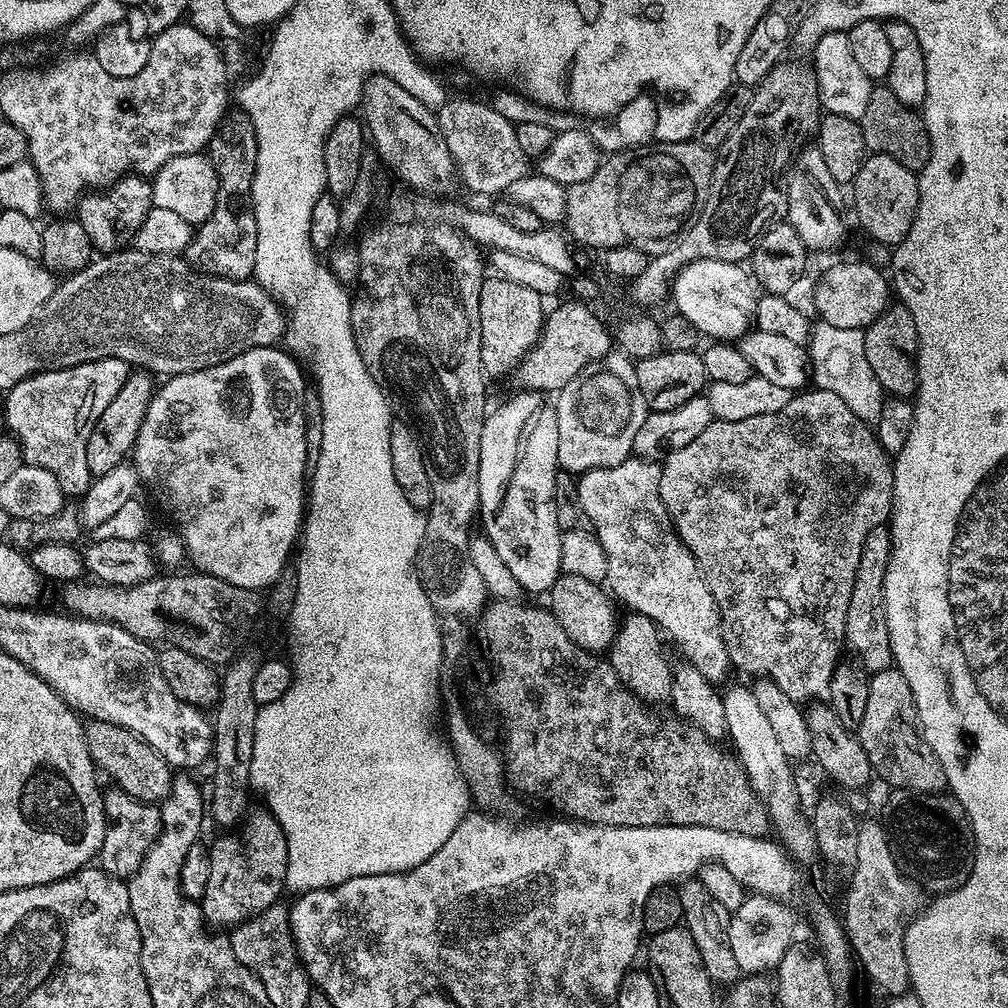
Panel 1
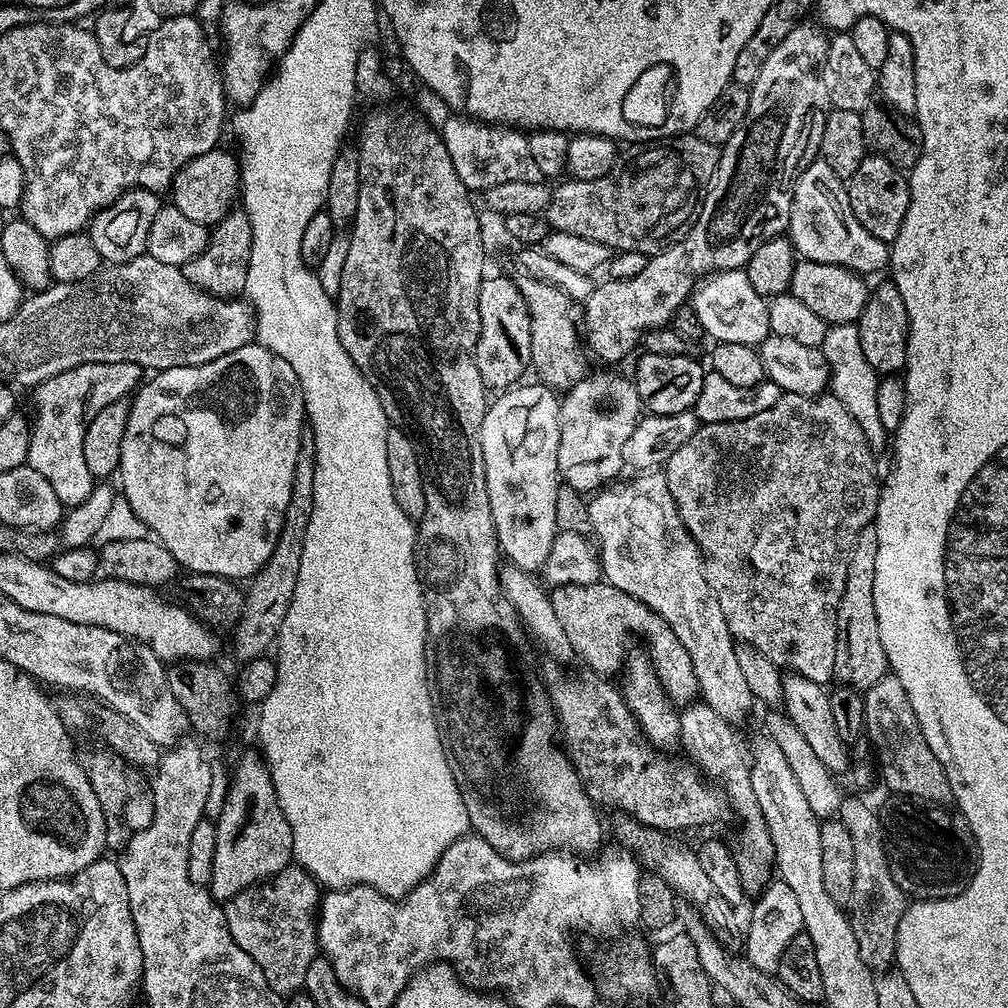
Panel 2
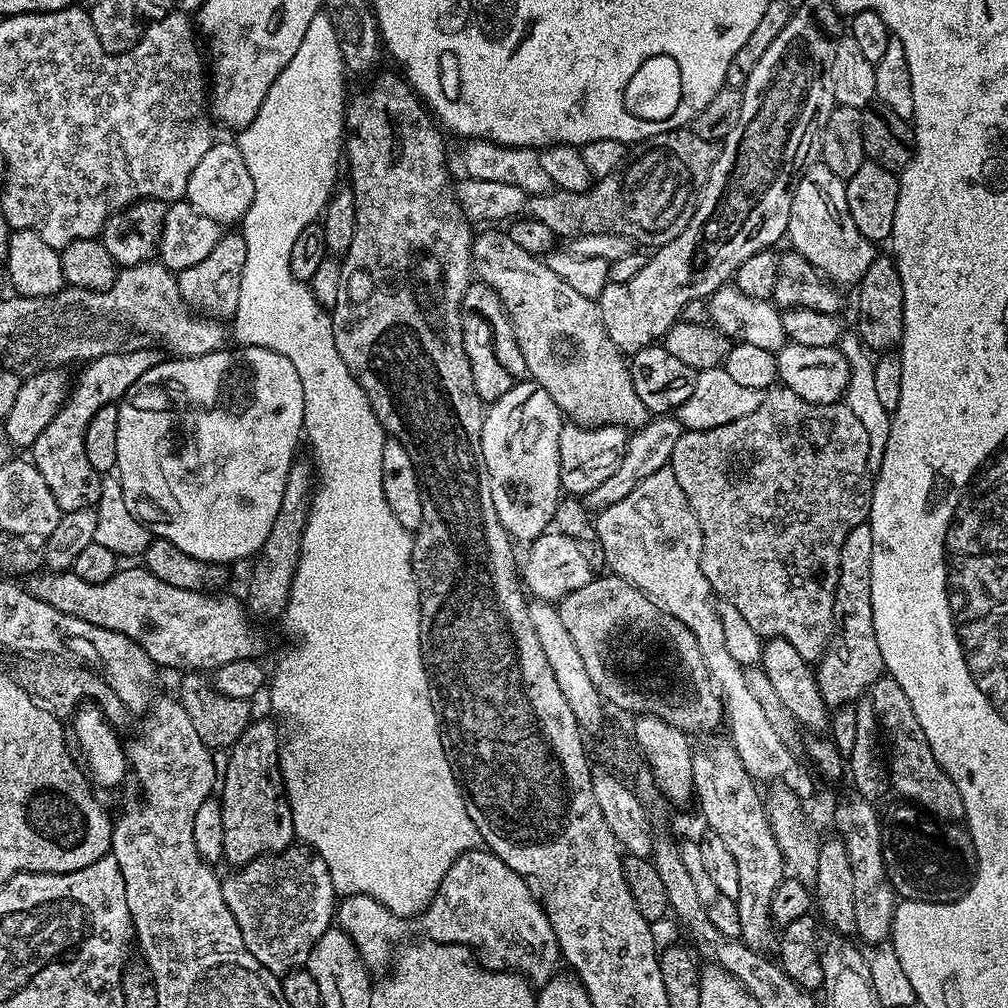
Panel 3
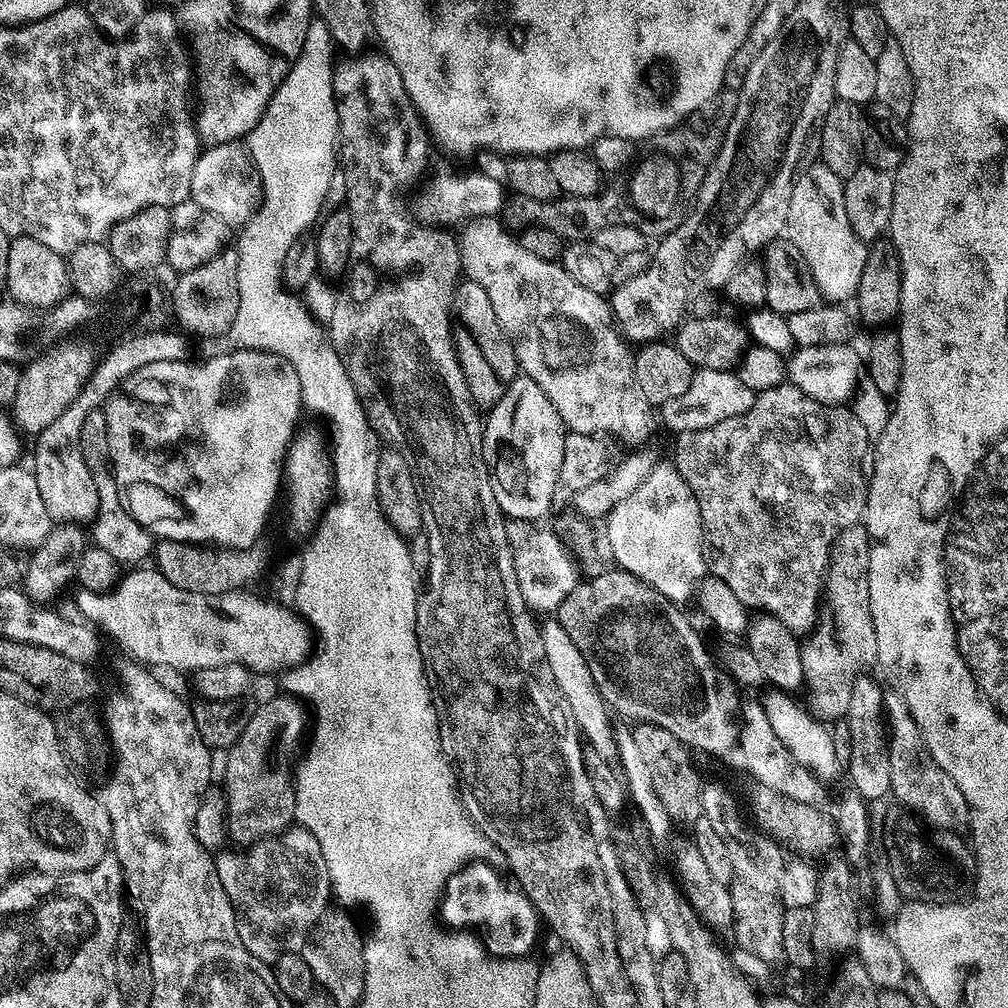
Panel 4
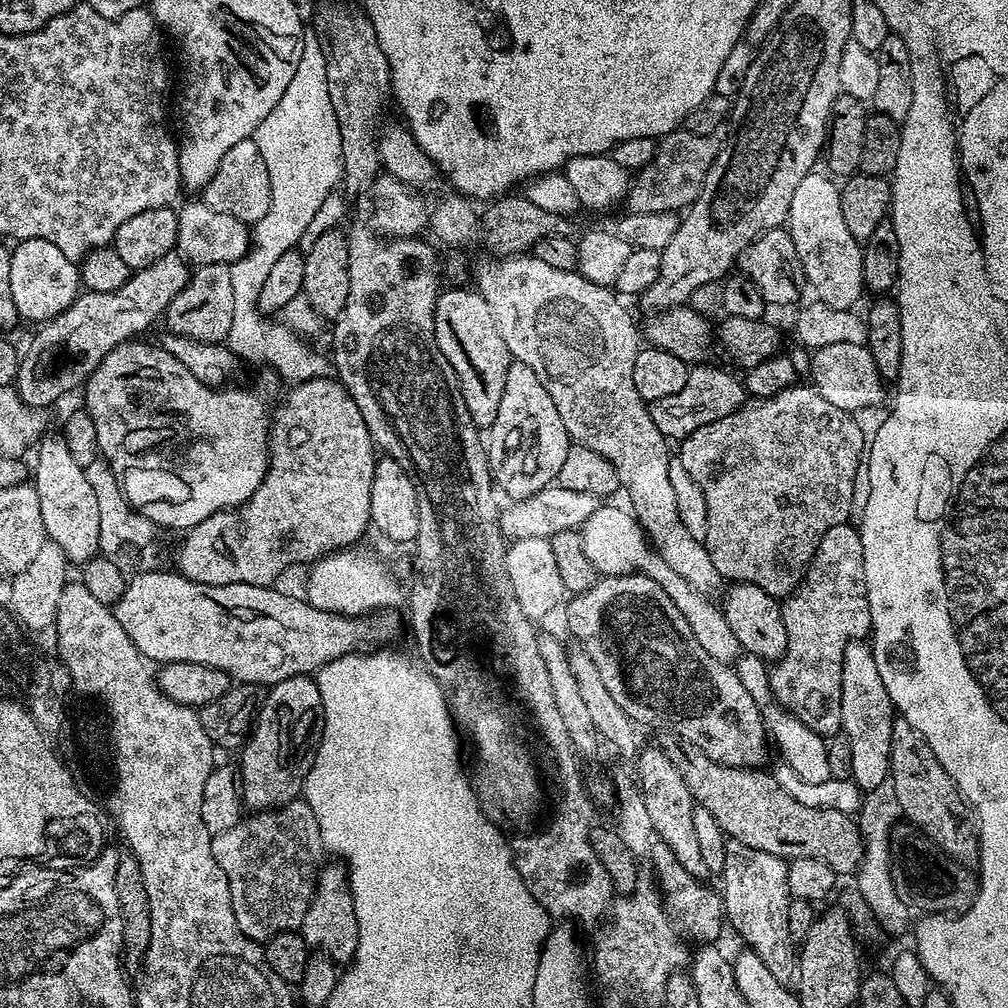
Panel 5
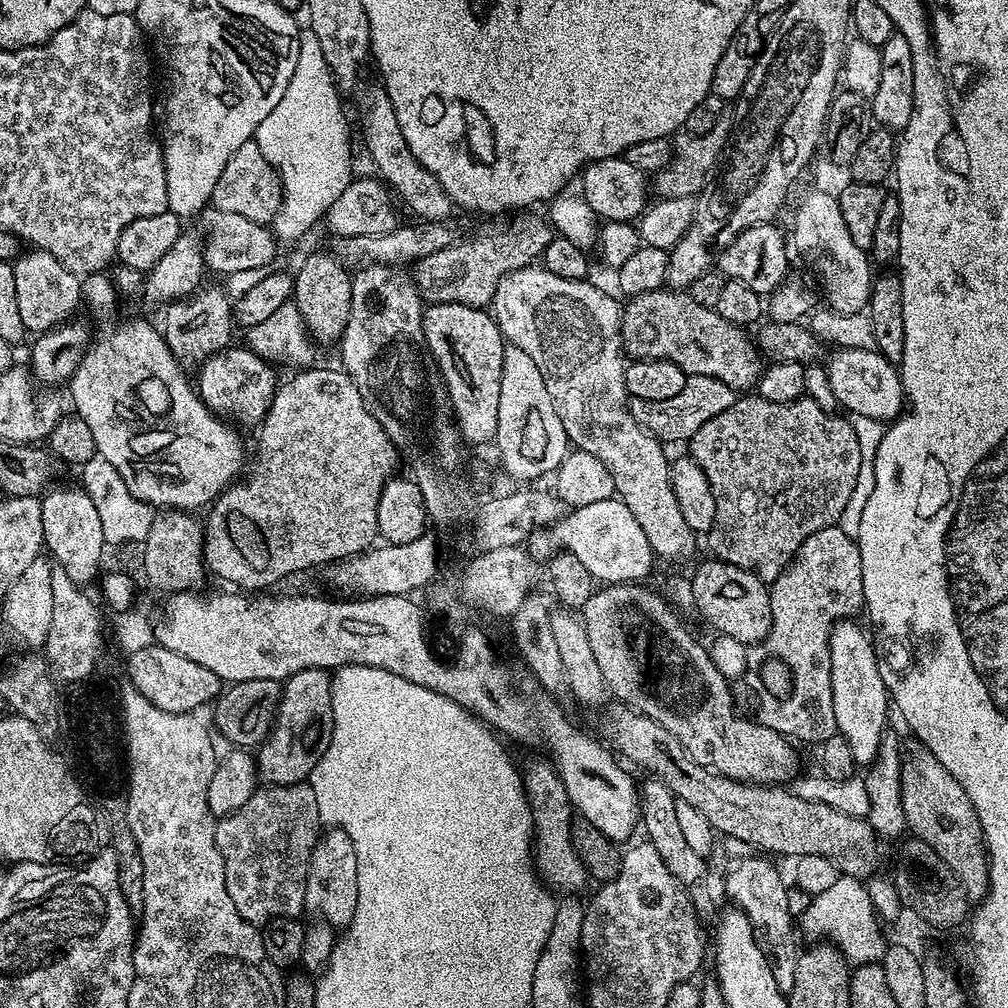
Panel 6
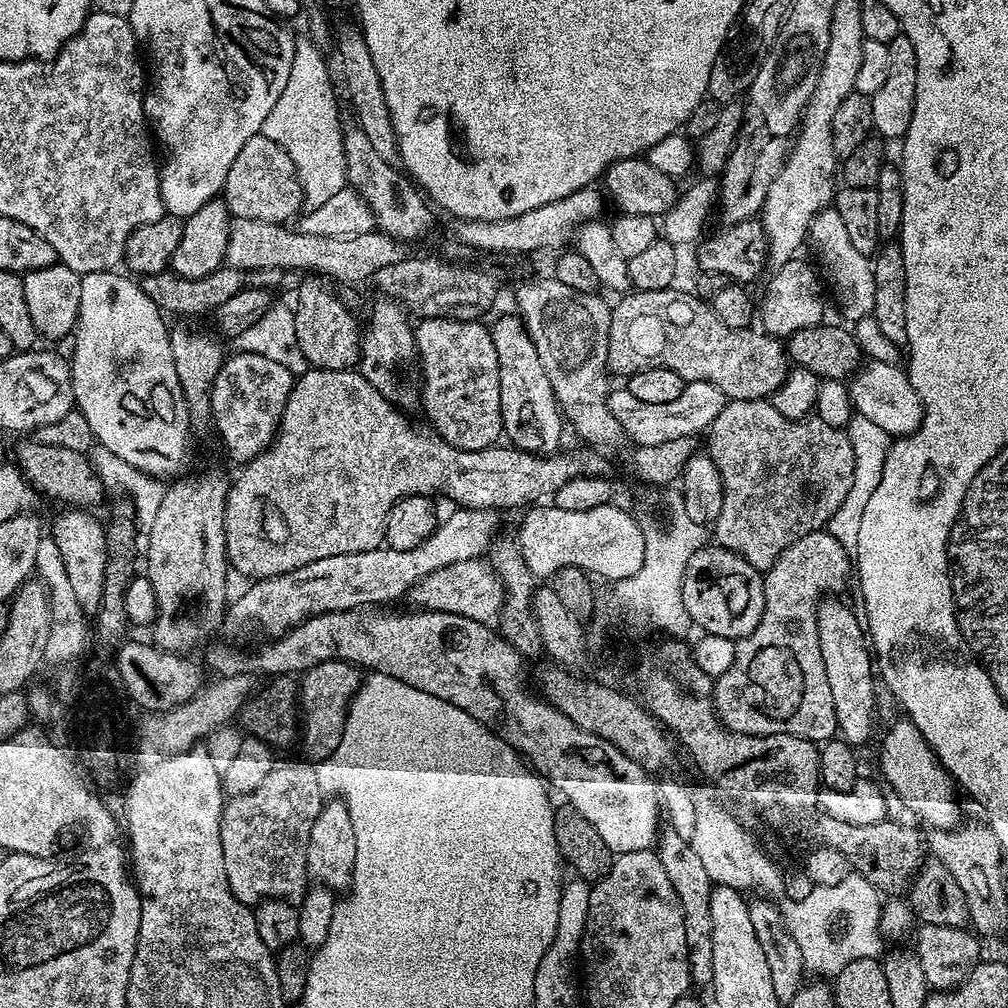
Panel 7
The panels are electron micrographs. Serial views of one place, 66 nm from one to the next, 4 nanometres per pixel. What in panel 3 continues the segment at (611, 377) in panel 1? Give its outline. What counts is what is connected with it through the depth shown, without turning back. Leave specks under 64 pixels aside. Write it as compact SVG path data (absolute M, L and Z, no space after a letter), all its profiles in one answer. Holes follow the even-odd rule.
M575 422L565 423L558 438L561 489L574 496L587 497L594 486L600 486L606 478L610 478L610 474L614 474L614 470L618 470L629 439L629 429L619 424L585 426Z

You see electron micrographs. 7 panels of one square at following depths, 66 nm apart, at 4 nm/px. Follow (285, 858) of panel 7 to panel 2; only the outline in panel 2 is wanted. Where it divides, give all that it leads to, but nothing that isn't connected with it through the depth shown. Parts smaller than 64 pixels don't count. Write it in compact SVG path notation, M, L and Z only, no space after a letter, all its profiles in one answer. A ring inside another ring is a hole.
M289 866L271 880L247 888L227 901L224 908L234 942L258 962L269 986L282 998L291 997L304 988L306 974L312 961L317 959L316 922L321 899L322 888L316 879L302 867Z

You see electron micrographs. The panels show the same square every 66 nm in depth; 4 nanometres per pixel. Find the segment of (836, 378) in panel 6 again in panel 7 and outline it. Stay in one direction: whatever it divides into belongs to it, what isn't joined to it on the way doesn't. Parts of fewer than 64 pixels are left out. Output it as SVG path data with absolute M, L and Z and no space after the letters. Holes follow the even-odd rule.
M869 359L851 377L851 405L862 418L870 418L879 428L886 430L889 438L908 436L916 432L924 417L924 404L918 398L914 386L910 382L907 371L900 364L887 365Z

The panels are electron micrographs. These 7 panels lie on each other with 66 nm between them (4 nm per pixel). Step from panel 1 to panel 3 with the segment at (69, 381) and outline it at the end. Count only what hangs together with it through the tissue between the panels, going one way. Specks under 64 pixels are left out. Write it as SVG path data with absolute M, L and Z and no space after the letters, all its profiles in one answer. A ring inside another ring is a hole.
M136 350L111 352L99 356L97 360L87 361L83 365L84 373L74 380L67 400L58 414L54 414L50 426L46 426L46 430L42 430L42 434L38 434L38 438L32 443L31 463L36 465L36 469L46 480L46 486L50 488L50 494L56 499L61 513L90 508L99 502L102 476L94 470L94 466L90 466L90 458L86 458L84 435L86 426L90 426L90 418L94 418L99 408L115 405L121 398L127 397L128 391L143 381L144 373L151 372L153 364L157 363L158 356L152 353L155 351L132 351Z

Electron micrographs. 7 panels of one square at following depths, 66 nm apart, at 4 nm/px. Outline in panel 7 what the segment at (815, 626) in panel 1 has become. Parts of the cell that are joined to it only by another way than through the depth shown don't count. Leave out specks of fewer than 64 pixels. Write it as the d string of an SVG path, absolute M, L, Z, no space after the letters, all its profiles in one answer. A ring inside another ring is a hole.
M728 400L724 409L718 414L718 418L714 418L714 422L706 429L707 436L706 455L714 462L714 466L718 466L720 475L722 514L718 514L718 518L714 521L715 543L719 544L721 548L746 558L746 562L750 562L750 566L761 570L769 568L782 554L782 550L786 550L786 546L790 546L795 540L802 538L802 534L821 531L834 514L834 510L838 510L838 506L842 504L854 482L854 446L850 446L850 438L844 428L828 426L817 418L802 420L782 418L782 414L778 414L778 410L774 410L774 406L768 400Z

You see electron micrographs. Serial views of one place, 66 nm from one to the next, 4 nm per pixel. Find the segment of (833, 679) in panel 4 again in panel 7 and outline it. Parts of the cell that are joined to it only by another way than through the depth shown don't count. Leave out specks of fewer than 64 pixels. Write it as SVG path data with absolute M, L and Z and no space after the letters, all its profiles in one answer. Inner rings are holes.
M821 530L819 532L811 532L810 534L802 534L802 538L798 538L790 546L786 546L786 550L782 550L782 554L778 559L766 569L763 573L764 609L762 610L762 618L758 622L758 626L754 626L754 630L750 634L746 634L741 640L735 641L736 649L734 650L733 664L725 673L715 677L710 689L712 707L715 708L716 717L720 719L721 724L725 728L729 728L729 730L738 734L750 734L751 736L790 734L791 736L806 738L813 742L831 740L837 735L838 729L836 727L834 698L830 695L830 682L826 682L826 662L822 662L822 646L818 646L816 606L822 598L827 597L829 594L840 594L840 591L844 588L844 583L848 580L848 568L850 572L849 549L844 548L842 542L838 542L838 538L834 538L826 530Z

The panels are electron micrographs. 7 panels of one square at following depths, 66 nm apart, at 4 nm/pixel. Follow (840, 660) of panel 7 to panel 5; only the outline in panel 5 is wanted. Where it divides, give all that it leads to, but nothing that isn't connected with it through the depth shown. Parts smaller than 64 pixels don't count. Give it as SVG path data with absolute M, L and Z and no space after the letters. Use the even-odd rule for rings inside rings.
M864 642L846 646L842 658L842 732L850 738L853 783L861 793L868 793L890 778L890 738L894 709L890 694L878 675L871 647Z

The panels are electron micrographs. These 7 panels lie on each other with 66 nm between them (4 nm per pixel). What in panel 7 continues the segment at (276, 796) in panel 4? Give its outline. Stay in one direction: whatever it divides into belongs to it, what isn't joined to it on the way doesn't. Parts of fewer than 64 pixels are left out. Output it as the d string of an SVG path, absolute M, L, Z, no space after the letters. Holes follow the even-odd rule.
M344 660L322 662L309 668L298 680L298 712L302 717L302 744L309 761L328 760L334 750L338 750L338 742L342 742L342 734L346 726L348 708L352 699L360 691L362 683L361 669Z

